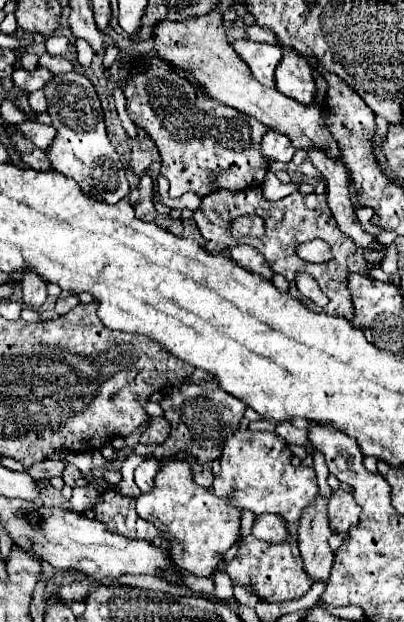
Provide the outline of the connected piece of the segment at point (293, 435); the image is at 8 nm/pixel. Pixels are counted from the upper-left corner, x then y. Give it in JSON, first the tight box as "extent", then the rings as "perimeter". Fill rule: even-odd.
{"extent":[275,423,315,453],"perimeter":[[[281,423],[281,425],[275,429],[275,433],[277,433],[279,437],[283,437],[283,439],[285,439],[287,443],[291,443],[291,445],[301,445],[301,447],[305,447],[307,453],[313,453],[313,451],[315,451],[315,447],[311,447],[311,443],[309,443],[307,427],[305,427],[305,429],[297,429],[297,427],[293,427],[291,423]]]}

